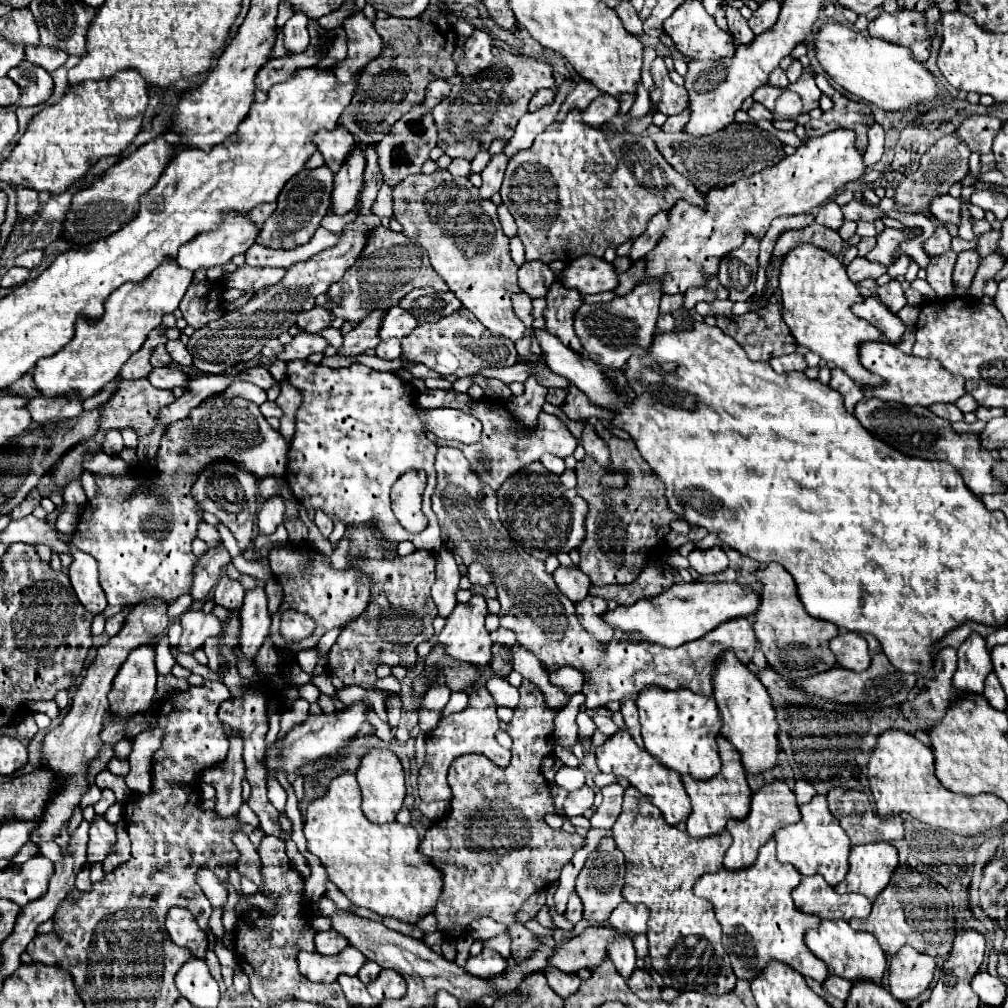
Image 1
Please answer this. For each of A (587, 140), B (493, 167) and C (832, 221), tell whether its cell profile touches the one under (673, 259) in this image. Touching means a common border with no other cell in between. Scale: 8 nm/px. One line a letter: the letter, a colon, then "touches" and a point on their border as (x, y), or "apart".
A: touches (690, 204)
B: apart
C: touches (820, 206)

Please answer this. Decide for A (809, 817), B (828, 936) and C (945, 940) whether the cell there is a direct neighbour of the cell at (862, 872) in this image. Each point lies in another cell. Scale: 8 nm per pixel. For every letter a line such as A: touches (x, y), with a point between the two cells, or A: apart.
A: touches (848, 868)
B: apart
C: touches (879, 893)

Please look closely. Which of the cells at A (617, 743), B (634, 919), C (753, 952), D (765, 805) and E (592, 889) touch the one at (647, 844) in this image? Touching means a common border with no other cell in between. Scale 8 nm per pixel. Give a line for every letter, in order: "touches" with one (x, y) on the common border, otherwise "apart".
A: touches (653, 804)
B: touches (646, 909)
C: touches (715, 918)
D: touches (729, 846)
E: touches (624, 863)

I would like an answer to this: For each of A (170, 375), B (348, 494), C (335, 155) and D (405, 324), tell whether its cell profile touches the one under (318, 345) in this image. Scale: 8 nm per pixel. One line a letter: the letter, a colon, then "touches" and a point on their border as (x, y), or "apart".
A: apart
B: touches (296, 359)
C: apart
D: apart

